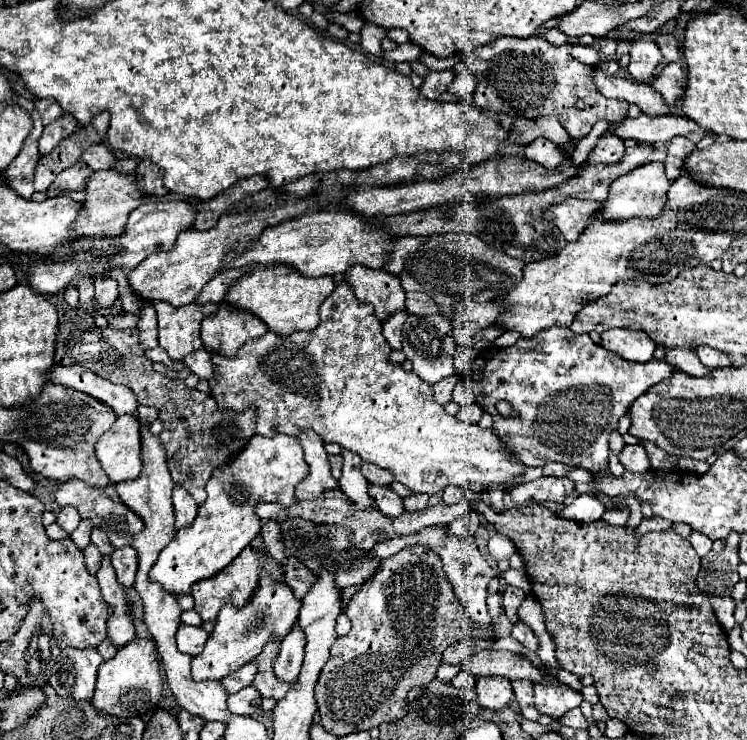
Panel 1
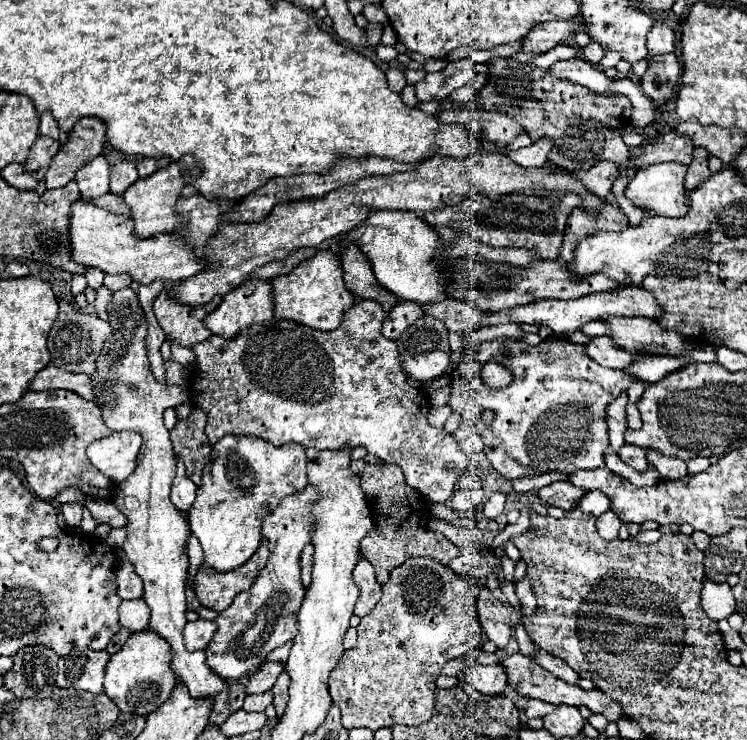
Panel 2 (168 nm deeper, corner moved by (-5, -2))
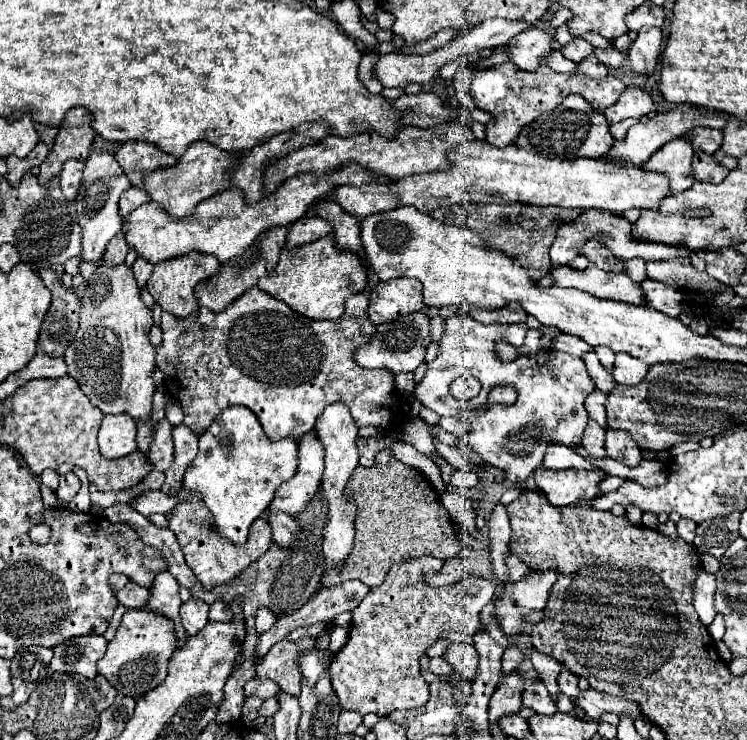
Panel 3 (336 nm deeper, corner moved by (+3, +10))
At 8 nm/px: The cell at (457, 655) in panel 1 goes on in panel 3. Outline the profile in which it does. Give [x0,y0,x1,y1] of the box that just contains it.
[429,658,453,678]

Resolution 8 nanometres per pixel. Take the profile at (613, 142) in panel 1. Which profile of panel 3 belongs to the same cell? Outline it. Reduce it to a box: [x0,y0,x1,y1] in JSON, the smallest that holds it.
[515,96,613,160]

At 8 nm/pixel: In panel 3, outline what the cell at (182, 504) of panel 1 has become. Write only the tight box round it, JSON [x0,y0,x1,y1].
[149,418,173,472]

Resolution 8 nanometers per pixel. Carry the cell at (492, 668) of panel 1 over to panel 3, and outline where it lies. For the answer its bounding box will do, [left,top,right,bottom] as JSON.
[577,688,641,720]

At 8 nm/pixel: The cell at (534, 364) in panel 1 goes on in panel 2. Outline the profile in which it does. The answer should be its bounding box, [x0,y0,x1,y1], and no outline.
[449,336,637,480]

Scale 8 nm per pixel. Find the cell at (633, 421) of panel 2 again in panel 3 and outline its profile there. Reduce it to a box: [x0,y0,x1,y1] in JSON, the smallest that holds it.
[581,352,615,393]

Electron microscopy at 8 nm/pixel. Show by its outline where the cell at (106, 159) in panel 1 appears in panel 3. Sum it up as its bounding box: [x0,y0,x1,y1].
[59,160,85,200]

